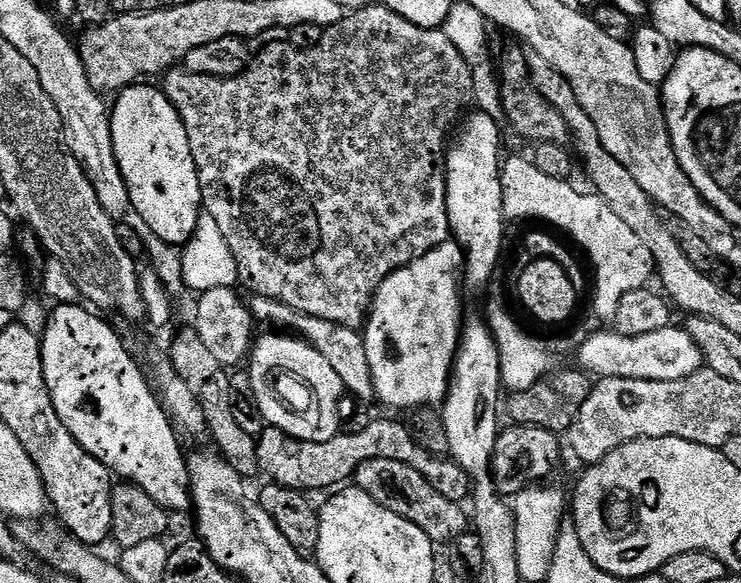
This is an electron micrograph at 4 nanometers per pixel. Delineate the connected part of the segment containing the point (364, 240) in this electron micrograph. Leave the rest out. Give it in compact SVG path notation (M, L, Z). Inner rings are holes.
M369 6L353 11L345 15L342 22L333 24L325 31L324 41L313 48L295 48L290 42L266 45L264 53L261 56L259 53L252 67L240 76L203 76L183 66L170 68L163 73L162 91L180 111L184 123L198 137L199 147L201 144L208 151L209 158L220 171L220 180L228 191L228 200L236 215L236 221L228 232L228 241L240 259L247 279L249 276L257 288L255 291L259 295L284 301L298 311L359 329L369 315L376 293L392 272L407 267L413 260L421 260L450 239L451 232L448 231L451 228L453 231L454 224L448 221L448 180L444 177L446 149L450 144L448 135L457 131L465 115L464 107L472 100L472 91L476 88L476 80L472 75L473 67L460 53L460 48L450 39L447 31L423 28L391 12L389 8Z

